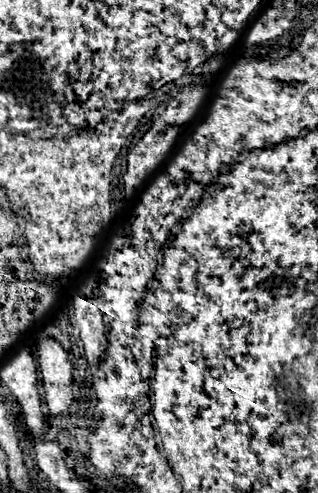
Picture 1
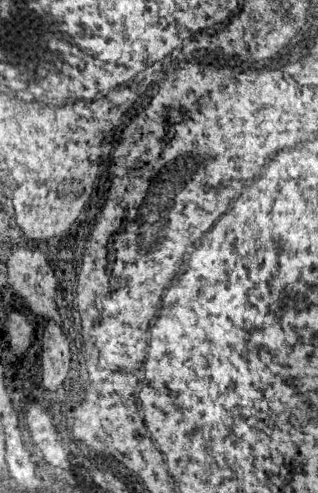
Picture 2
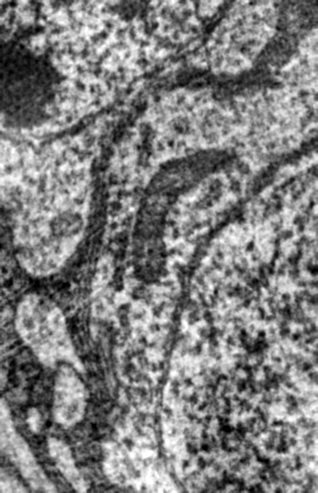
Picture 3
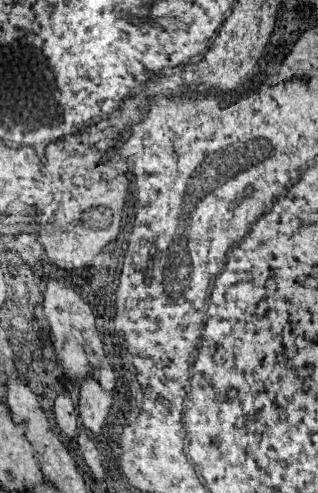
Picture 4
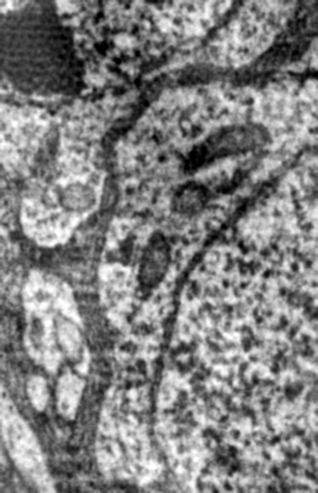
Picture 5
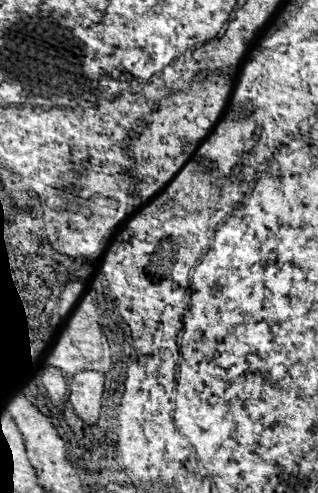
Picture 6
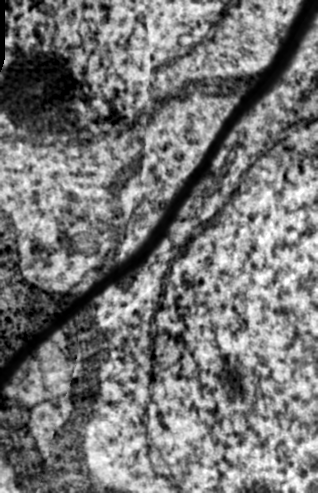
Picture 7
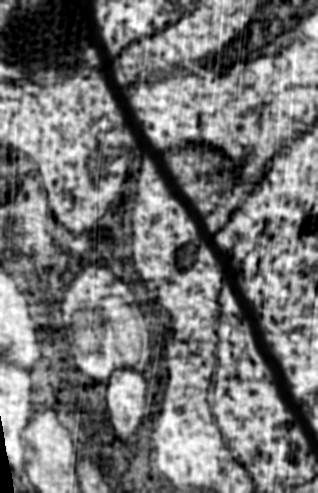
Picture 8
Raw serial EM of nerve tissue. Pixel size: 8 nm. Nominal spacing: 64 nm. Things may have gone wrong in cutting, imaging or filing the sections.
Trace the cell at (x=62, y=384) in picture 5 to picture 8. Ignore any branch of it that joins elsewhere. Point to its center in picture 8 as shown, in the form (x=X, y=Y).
(x=126, y=390)

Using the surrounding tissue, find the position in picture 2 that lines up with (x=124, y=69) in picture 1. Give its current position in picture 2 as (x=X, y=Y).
(x=129, y=49)

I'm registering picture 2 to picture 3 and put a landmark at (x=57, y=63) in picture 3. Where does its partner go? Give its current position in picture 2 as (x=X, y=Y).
(x=72, y=28)

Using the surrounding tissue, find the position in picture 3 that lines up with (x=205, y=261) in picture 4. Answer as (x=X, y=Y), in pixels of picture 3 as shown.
(x=176, y=258)

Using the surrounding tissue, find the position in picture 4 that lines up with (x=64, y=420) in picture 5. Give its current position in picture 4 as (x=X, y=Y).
(x=94, y=440)

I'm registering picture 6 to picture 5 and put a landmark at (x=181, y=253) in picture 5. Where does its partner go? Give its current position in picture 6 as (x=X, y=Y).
(x=193, y=238)

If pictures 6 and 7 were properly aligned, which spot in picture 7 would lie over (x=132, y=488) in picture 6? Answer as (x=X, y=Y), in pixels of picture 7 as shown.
(x=95, y=486)

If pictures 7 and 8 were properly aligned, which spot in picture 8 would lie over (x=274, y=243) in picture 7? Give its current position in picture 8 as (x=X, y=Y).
(x=300, y=227)

